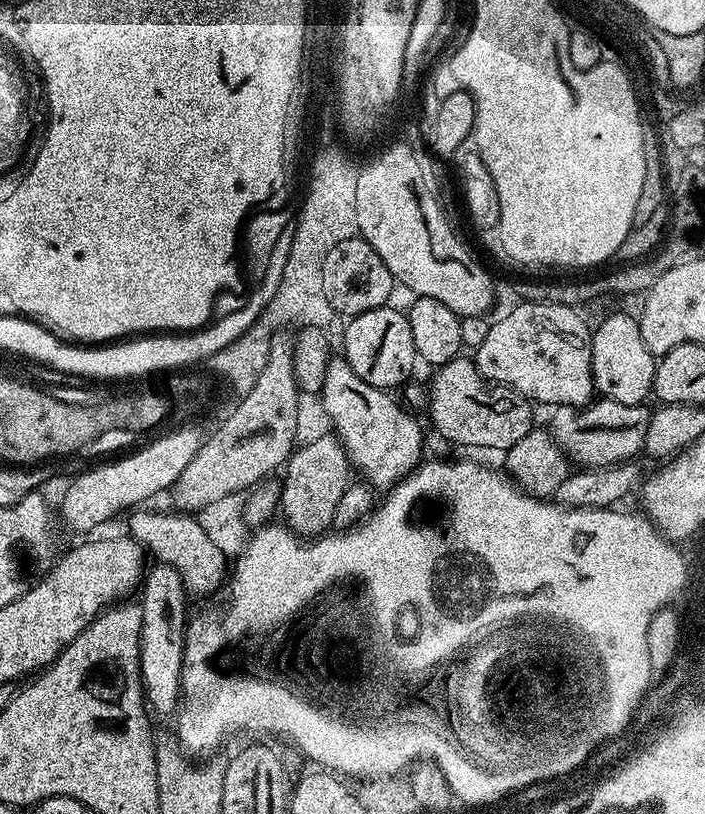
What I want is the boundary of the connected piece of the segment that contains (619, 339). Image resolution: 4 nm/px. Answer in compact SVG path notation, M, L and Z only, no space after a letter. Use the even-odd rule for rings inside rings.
M616 312L606 317L597 328L595 325L591 334L590 362L596 392L603 399L622 402L622 406L644 404L647 396L653 395L657 357L652 356L650 350L646 350L646 342L642 342L639 319L635 315Z

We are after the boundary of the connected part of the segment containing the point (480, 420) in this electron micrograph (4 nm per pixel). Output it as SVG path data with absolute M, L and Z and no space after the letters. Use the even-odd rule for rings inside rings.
M467 355L455 356L450 362L439 365L432 376L432 385L426 388L426 402L428 398L428 412L432 415L432 424L452 444L465 444L468 448L493 448L499 454L507 453L514 442L526 438L526 434L532 431L533 405L525 398L508 388L504 384L497 384L494 380L487 380L476 369L475 359L466 358Z

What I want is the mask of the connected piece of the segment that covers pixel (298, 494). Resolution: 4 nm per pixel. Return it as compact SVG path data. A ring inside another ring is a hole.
M332 434L317 435L302 445L299 445L288 458L284 467L284 484L281 483L281 513L286 518L285 525L301 538L316 538L323 535L324 530L329 531L333 525L334 514L337 512L338 504L341 502L342 494L348 488L352 475L351 461L348 459L344 445Z

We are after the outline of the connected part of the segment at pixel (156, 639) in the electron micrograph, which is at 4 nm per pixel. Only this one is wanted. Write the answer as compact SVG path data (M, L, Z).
M156 564L145 573L140 588L143 626L140 635L140 675L145 687L145 699L159 712L164 704L180 700L181 666L186 653L180 643L180 619L188 611L187 595L181 576L170 565Z

